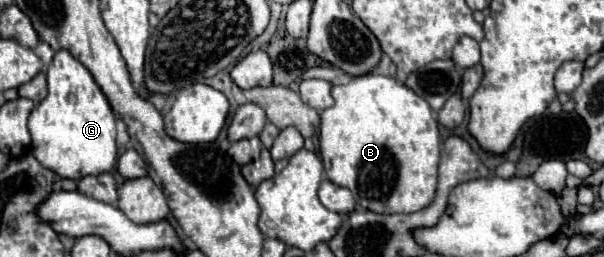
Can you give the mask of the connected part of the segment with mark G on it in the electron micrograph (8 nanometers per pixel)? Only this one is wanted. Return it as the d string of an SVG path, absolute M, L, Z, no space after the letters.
M57 50L47 68L47 86L47 98L29 116L33 156L61 178L79 180L111 172L117 158L115 114L93 74L69 50Z

